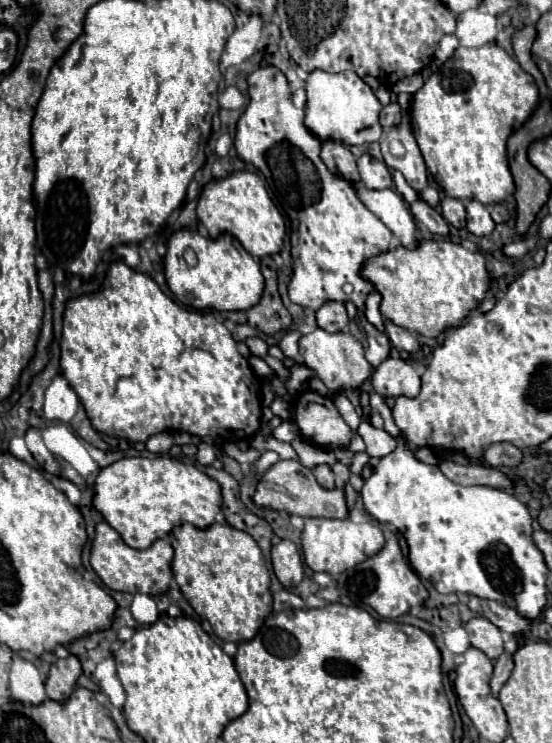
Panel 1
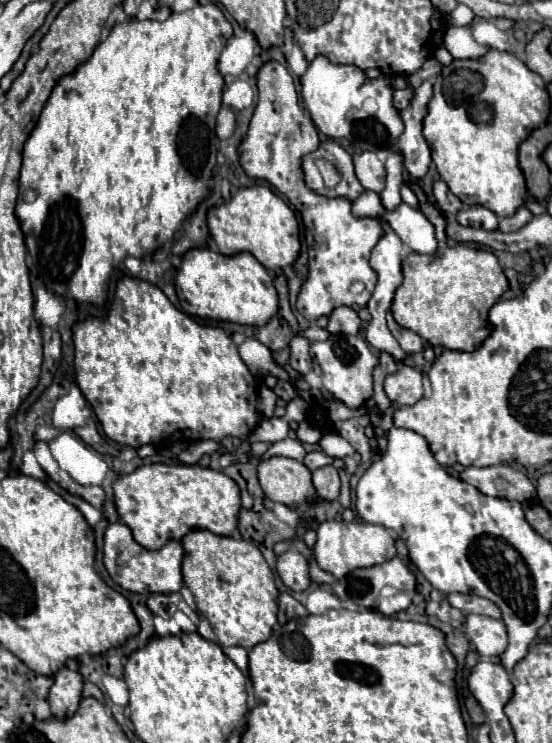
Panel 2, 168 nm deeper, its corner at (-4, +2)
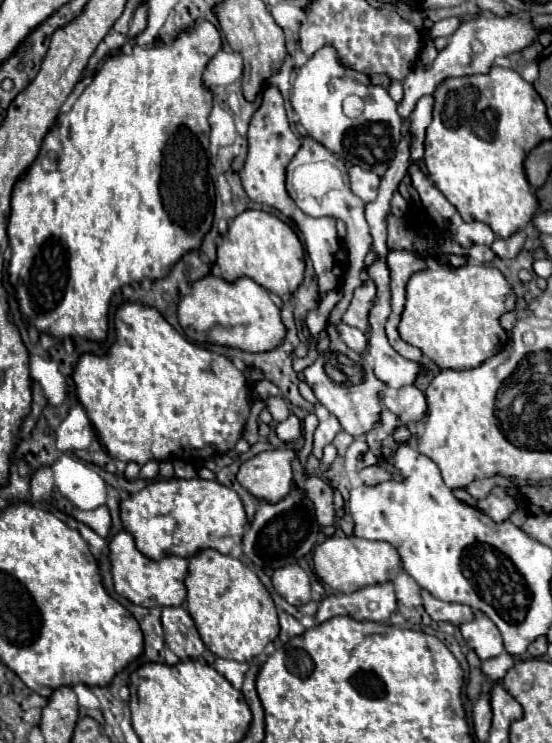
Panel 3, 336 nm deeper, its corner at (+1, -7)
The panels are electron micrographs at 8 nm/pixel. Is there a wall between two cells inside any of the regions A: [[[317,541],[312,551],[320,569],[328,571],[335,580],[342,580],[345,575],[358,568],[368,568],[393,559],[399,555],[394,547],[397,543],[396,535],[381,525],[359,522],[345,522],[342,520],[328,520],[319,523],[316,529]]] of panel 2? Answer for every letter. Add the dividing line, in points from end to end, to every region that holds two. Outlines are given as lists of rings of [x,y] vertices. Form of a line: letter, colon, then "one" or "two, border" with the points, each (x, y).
A: one

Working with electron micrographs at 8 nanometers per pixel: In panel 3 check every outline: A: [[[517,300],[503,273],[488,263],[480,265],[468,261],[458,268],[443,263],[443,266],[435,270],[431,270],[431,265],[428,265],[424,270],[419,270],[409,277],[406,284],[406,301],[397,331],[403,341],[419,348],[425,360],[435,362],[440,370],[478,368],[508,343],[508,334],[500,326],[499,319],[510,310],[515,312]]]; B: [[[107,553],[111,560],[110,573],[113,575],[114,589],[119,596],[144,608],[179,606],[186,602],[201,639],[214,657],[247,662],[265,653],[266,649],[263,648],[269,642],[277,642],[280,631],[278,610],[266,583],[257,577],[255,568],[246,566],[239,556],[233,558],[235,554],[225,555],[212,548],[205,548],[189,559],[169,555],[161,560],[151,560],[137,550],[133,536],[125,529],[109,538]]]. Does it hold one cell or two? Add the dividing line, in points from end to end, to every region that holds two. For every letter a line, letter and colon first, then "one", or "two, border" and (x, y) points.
A: one
B: two, border (188, 559), (183, 580), (186, 590), (186, 601)

